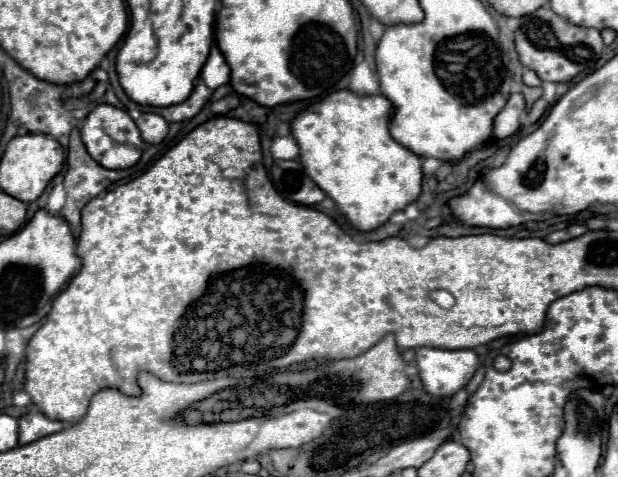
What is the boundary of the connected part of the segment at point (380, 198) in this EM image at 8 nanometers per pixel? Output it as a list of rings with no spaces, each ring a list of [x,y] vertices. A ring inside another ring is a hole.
[[[341,89],[311,103],[291,121],[291,135],[299,145],[299,161],[307,175],[337,203],[347,221],[371,231],[383,225],[395,211],[405,209],[421,193],[423,173],[433,175],[441,161],[423,159],[389,135],[391,103],[383,95],[357,95]]]

